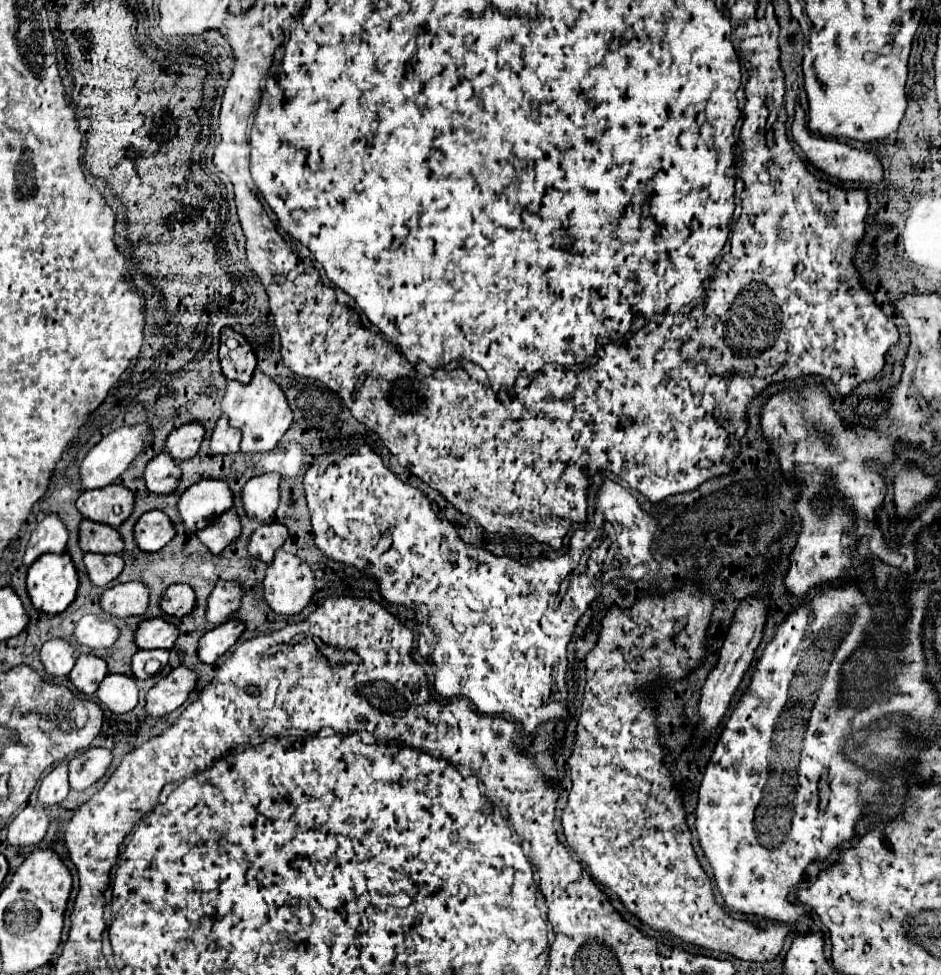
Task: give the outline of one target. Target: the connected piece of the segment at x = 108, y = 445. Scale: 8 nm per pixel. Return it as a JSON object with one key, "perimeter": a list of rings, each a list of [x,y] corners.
{"perimeter":[[[137,424],[137,426],[125,426],[125,428],[117,428],[113,430],[109,436],[105,436],[99,444],[95,444],[87,456],[83,458],[83,462],[79,464],[79,482],[83,490],[89,488],[103,488],[113,484],[125,470],[127,466],[135,460],[135,456],[143,450],[143,446],[151,442],[151,434],[149,434],[149,424]]]}

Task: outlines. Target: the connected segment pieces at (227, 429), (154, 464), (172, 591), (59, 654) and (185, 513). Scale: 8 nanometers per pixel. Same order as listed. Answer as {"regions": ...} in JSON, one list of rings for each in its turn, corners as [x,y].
{"regions":[[[[221,416],[213,428],[211,440],[209,440],[213,454],[235,454],[239,452],[239,430],[231,428],[227,422],[227,416]]],[[[165,452],[153,456],[147,462],[145,470],[143,470],[143,478],[145,478],[147,490],[151,490],[155,494],[169,494],[169,492],[173,492],[177,488],[179,476],[181,476],[179,466]]],[[[187,584],[169,586],[159,600],[159,608],[163,610],[163,614],[177,616],[177,618],[191,612],[193,604],[195,604],[195,594]]],[[[53,638],[43,644],[39,658],[41,658],[41,664],[45,666],[47,676],[65,678],[65,676],[69,676],[73,664],[75,664],[75,648],[65,640]]],[[[203,480],[187,488],[177,498],[177,512],[183,524],[195,532],[215,522],[219,514],[229,510],[233,504],[233,494],[229,486],[221,480]]]]}

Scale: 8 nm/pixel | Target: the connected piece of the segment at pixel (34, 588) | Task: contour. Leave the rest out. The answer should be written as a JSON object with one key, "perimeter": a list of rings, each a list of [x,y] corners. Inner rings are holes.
{"perimeter":[[[43,554],[27,572],[27,592],[35,610],[63,612],[77,594],[77,572],[67,554]]]}

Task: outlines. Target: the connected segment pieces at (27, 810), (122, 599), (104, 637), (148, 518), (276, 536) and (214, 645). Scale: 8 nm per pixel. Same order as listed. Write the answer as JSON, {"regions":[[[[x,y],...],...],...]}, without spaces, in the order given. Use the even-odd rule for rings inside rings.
{"regions":[[[[25,806],[9,824],[7,842],[11,846],[37,846],[47,832],[47,814],[43,808]]],[[[139,582],[117,584],[101,594],[101,610],[113,618],[143,614],[147,610],[149,592]]],[[[83,616],[73,632],[73,638],[91,650],[109,648],[117,636],[119,630],[105,616]]],[[[151,510],[137,520],[133,526],[133,536],[141,552],[157,552],[175,536],[175,528],[163,512]]],[[[273,522],[273,524],[263,524],[261,528],[257,528],[247,544],[247,550],[251,556],[271,564],[275,550],[287,540],[287,528],[283,528],[283,524]]],[[[229,618],[225,624],[205,632],[199,638],[199,650],[197,650],[199,660],[205,664],[213,664],[221,654],[225,654],[235,644],[235,640],[241,636],[243,630],[245,630],[243,622]]]]}

